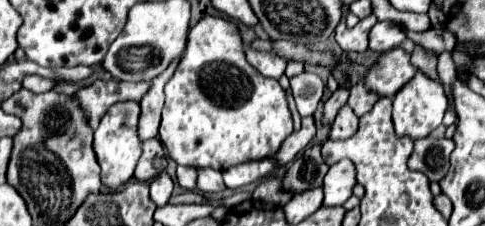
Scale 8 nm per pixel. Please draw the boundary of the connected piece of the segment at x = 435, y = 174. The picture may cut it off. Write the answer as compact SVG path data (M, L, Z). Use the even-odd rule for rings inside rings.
M447 137L417 139L413 155L409 157L409 169L425 173L429 181L439 181L449 169L451 151L453 151L453 139Z

